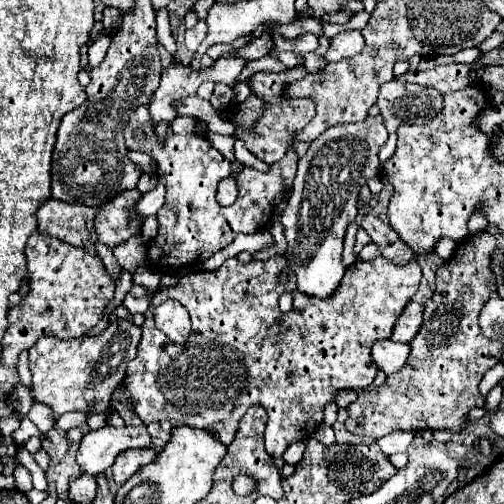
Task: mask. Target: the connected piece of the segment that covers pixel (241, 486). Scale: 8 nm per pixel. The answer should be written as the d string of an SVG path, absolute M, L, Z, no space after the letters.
M239 475L239 477L233 481L233 489L235 489L235 493L239 493L241 497L251 495L251 491L255 491L255 485L257 485L257 481L255 481L253 477L243 477L243 475Z

